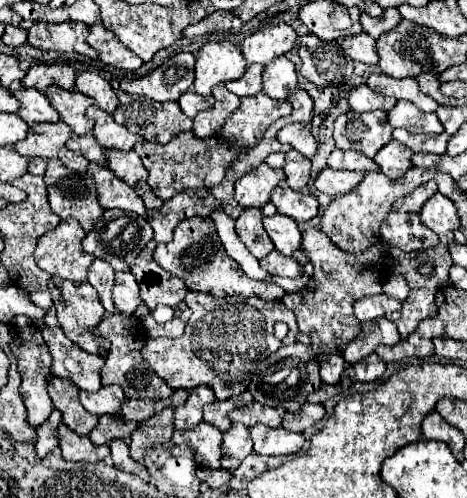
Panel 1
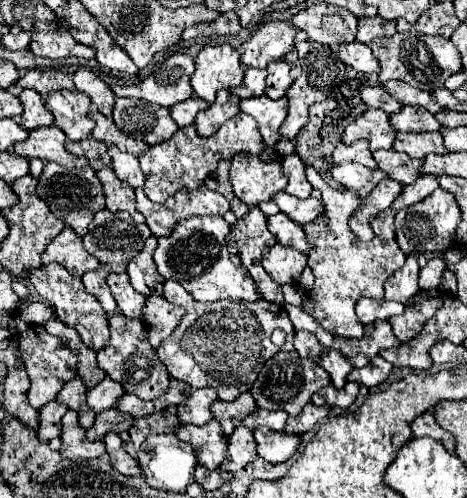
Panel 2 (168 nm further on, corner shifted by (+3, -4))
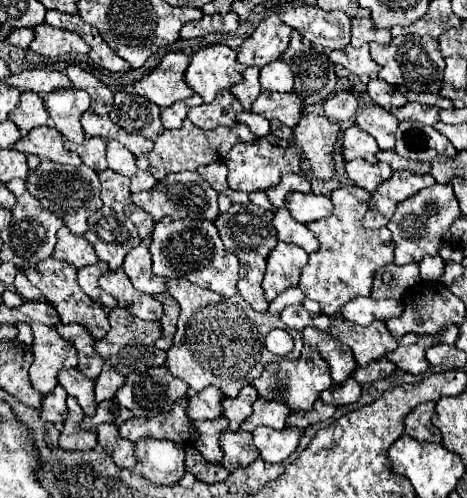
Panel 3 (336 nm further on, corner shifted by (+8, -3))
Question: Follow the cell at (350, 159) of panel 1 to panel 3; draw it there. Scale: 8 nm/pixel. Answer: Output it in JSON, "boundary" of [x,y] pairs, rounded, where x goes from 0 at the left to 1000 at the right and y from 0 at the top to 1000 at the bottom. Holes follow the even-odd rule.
{"boundary":[[[754,251],[737,263],[737,319],[779,319],[788,327],[805,327],[805,307],[809,307],[809,287],[797,271],[775,263],[771,255]]]}

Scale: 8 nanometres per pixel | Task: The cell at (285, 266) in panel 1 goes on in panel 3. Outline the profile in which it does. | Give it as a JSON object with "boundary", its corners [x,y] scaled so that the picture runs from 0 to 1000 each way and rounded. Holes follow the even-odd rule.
{"boundary":[[[595,484],[595,492],[582,500],[574,516],[570,552],[561,564],[561,580],[574,608],[582,608],[612,580],[638,572],[642,544],[655,524],[660,508],[647,496]]]}

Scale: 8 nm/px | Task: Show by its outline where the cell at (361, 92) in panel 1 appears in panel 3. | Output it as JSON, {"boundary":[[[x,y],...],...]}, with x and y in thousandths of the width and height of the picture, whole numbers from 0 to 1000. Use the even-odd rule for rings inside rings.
{"boundary":[[[801,159],[788,167],[788,191],[797,195],[801,207],[809,207],[822,219],[839,219],[844,211],[861,215],[865,207],[874,207],[874,199],[865,191],[857,191],[857,183],[848,175],[835,175],[818,159]]]}

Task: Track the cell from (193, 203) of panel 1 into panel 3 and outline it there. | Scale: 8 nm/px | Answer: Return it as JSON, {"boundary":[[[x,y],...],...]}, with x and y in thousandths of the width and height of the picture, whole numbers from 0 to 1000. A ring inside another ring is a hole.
{"boundary":[[[385,343],[385,347],[360,347],[347,363],[334,367],[321,384],[287,388],[283,404],[321,428],[330,444],[343,444],[347,436],[368,436],[368,440],[445,440],[458,444],[467,436],[467,388],[450,376],[445,363],[437,363],[420,343]]]}

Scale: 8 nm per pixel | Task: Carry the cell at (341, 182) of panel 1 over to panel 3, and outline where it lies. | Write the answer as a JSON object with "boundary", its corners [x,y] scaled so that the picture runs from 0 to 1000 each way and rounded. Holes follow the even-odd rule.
{"boundary":[[[771,319],[762,323],[745,323],[741,327],[741,347],[745,355],[775,380],[801,388],[805,376],[814,367],[822,367],[835,351],[839,351],[839,339],[831,327],[805,327],[805,331],[792,331],[792,327],[779,327]]]}

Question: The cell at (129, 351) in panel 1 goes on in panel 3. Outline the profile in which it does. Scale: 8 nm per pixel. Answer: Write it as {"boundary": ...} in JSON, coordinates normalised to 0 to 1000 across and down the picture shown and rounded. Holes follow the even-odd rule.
{"boundary":[[[244,616],[231,629],[236,641],[236,665],[206,685],[206,705],[231,721],[240,729],[240,737],[248,737],[248,745],[257,745],[261,753],[274,753],[283,745],[313,745],[317,737],[330,733],[351,733],[355,729],[355,705],[334,701],[334,681],[347,677],[347,653],[343,645],[308,645],[296,641],[287,633],[278,633],[274,624],[266,624],[261,616]]]}

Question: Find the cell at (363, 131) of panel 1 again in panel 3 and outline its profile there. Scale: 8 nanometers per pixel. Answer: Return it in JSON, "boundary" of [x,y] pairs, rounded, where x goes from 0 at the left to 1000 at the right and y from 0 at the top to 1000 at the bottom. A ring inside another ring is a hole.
{"boundary":[[[814,211],[779,215],[767,227],[762,251],[784,267],[792,267],[809,283],[814,299],[844,299],[844,267],[848,267],[852,243],[835,223],[818,219]]]}

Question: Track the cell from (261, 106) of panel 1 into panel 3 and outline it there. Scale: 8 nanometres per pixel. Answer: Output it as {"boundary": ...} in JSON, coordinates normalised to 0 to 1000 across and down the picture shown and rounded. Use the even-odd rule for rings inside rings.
{"boundary":[[[561,183],[548,207],[540,211],[540,223],[570,235],[570,239],[600,239],[608,251],[630,255],[642,235],[651,231],[651,199],[621,183],[621,187],[578,187]]]}

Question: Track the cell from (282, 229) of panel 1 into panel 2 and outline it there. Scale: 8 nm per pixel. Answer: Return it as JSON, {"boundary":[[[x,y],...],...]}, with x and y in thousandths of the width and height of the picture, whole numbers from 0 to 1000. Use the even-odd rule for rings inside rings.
{"boundary":[[[606,426],[576,434],[572,458],[576,458],[576,466],[585,466],[585,474],[593,478],[597,490],[619,494],[627,502],[640,502],[649,510],[657,510],[666,502],[666,490],[653,482],[649,458],[640,450],[627,450],[627,442],[619,442]]]}

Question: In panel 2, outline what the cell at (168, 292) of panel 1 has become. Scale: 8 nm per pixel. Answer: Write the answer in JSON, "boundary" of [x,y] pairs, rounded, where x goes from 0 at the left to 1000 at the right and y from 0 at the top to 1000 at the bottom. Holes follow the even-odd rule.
{"boundary":[[[323,474],[315,486],[310,486],[310,494],[306,494],[306,502],[289,514],[289,522],[281,522],[276,526],[276,534],[272,534],[272,550],[276,550],[276,558],[281,558],[281,574],[293,582],[293,586],[302,586],[302,590],[310,590],[310,594],[328,594],[328,590],[336,590],[336,594],[349,594],[349,554],[336,546],[336,534],[332,534],[332,526],[328,526],[328,506],[332,506],[332,498],[336,498],[336,482]]]}

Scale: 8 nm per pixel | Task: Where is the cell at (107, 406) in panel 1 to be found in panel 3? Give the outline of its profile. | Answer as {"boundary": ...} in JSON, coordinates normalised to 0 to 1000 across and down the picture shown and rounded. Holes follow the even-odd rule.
{"boundary":[[[223,725],[218,749],[206,761],[206,809],[223,805],[223,801],[240,801],[248,781],[261,777],[261,769],[266,769],[266,753],[244,745],[244,737],[231,725]]]}

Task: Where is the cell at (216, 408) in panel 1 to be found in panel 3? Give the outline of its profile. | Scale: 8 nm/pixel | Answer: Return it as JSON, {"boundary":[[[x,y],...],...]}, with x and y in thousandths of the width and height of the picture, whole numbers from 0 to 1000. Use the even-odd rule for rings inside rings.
{"boundary":[[[544,773],[522,777],[505,801],[480,801],[480,837],[493,845],[493,865],[510,865],[514,853],[535,837],[542,825],[544,805],[552,801],[552,785]]]}

